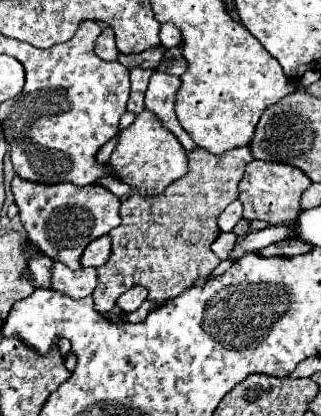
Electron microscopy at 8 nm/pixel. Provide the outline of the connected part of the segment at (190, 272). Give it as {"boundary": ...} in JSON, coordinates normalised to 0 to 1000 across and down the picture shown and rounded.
{"boundary":[[[773,351],[679,375],[648,370],[636,356],[604,356],[586,365],[586,418],[536,438],[523,457],[486,471],[399,471],[374,500],[380,538],[343,553],[349,615],[299,649],[305,688],[287,702],[299,745],[336,755],[368,712],[411,688],[449,688],[461,716],[498,731],[642,673],[685,635],[685,620],[654,596],[685,563],[679,519],[741,476],[741,438],[785,385]]]}

